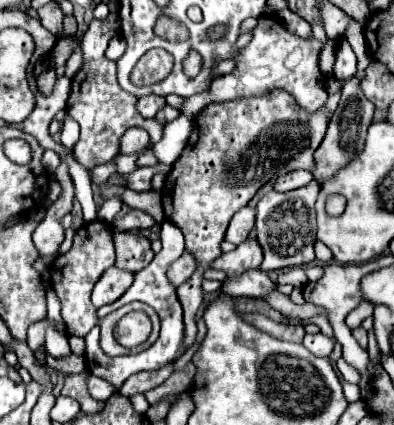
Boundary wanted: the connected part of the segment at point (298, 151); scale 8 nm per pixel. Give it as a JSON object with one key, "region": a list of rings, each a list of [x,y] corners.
{"region":[[[276,90],[268,96],[252,98],[252,100],[232,100],[224,104],[210,104],[202,108],[194,118],[194,128],[188,138],[188,144],[184,152],[180,154],[180,160],[172,164],[172,172],[166,176],[164,184],[164,196],[162,206],[166,218],[176,224],[186,240],[186,250],[196,258],[198,268],[196,272],[178,286],[178,296],[184,308],[184,344],[182,352],[186,352],[196,338],[196,312],[202,304],[202,280],[204,270],[222,254],[220,242],[224,240],[224,232],[228,228],[230,218],[248,204],[248,200],[258,192],[260,186],[264,186],[268,180],[274,180],[286,172],[292,170],[314,170],[314,152],[320,146],[328,126],[328,116],[318,112],[304,112],[302,108],[296,108],[296,102],[288,92]]]}

